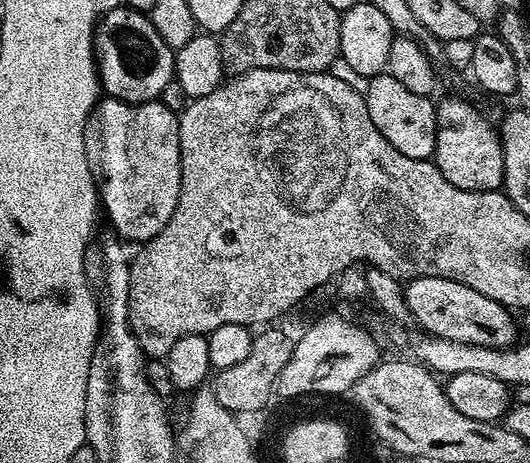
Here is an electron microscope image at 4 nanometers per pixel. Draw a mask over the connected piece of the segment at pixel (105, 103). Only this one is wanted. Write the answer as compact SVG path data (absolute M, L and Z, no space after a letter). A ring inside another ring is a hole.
M98 100L85 124L85 154L91 167L97 195L103 213L109 216L112 232L122 242L150 241L171 219L181 190L181 148L179 147L179 117L160 100L129 105L126 101Z

